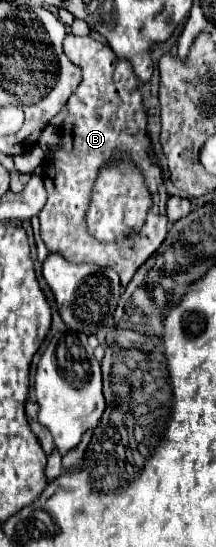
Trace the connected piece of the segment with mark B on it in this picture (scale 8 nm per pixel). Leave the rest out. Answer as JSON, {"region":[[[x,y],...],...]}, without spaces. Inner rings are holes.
{"region":[[[68,33],[64,39],[64,51],[74,65],[82,67],[82,83],[72,93],[72,99],[68,99],[68,117],[62,127],[64,137],[58,143],[54,155],[54,193],[48,193],[48,201],[38,215],[42,241],[46,243],[50,253],[58,253],[70,263],[94,263],[112,267],[120,275],[122,287],[126,287],[134,277],[136,269],[162,245],[168,233],[168,193],[156,155],[150,147],[150,139],[146,135],[146,113],[142,109],[142,99],[134,73],[130,71],[128,77],[118,77],[118,67],[126,63],[118,61],[114,51],[106,43],[100,43],[92,37],[78,37]],[[118,147],[122,147],[122,151],[130,151],[130,155],[134,155],[134,161],[148,177],[148,185],[154,193],[154,209],[150,211],[142,233],[132,237],[132,241],[98,243],[86,231],[86,203],[90,199],[90,187],[94,185],[98,167],[106,159],[110,159],[110,155]]]}

